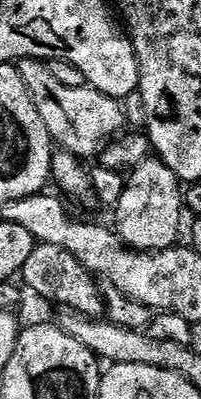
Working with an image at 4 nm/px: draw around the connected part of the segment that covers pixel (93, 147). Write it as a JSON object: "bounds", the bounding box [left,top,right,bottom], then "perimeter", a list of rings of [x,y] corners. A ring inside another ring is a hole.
{"bounds":[16,60,126,157],"perimeter":[[[18,60],[16,66],[23,78],[23,86],[27,86],[35,102],[35,110],[39,110],[39,118],[43,118],[43,126],[47,126],[58,149],[67,151],[72,156],[96,157],[106,144],[126,131],[122,101],[88,86],[63,86],[51,74],[49,65],[44,60]]]}

